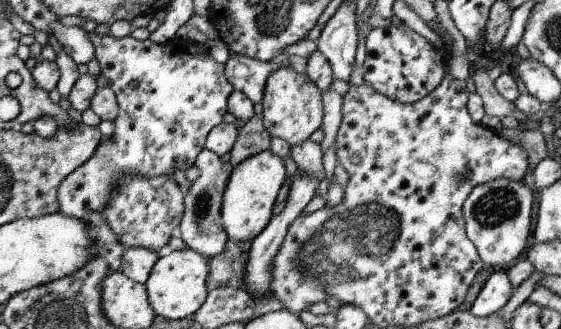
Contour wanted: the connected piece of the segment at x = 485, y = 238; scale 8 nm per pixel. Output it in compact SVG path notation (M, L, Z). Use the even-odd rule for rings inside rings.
M500 177L476 185L463 204L465 233L475 244L485 267L502 266L506 271L524 257L532 232L532 189L524 181Z

